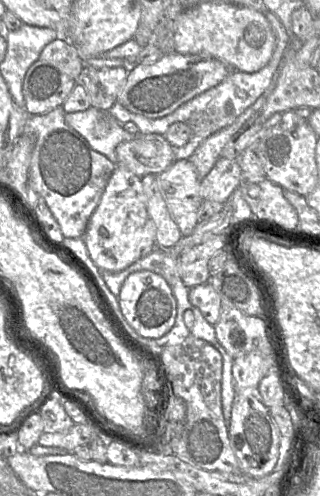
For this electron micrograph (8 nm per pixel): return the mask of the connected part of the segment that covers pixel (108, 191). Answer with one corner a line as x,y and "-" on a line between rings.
117,164
82,237
99,270
119,272
156,247
156,228
146,207
141,177

